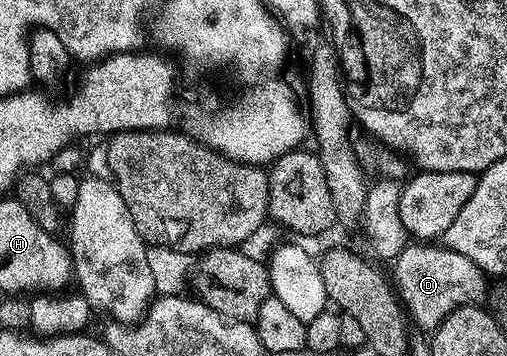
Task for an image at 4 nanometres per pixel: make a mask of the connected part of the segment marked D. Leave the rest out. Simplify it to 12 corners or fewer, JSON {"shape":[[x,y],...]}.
{"shape":[[443,244],[405,245],[391,281],[427,332],[489,279]]}

